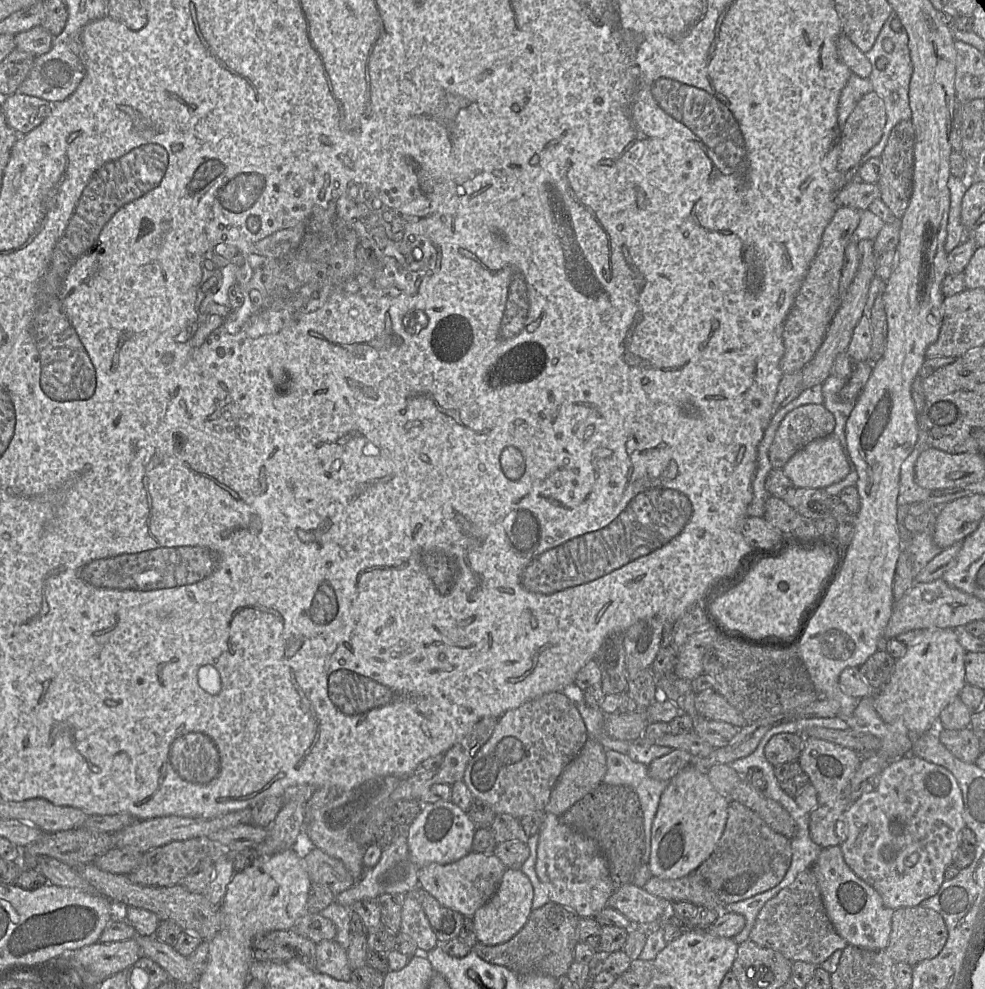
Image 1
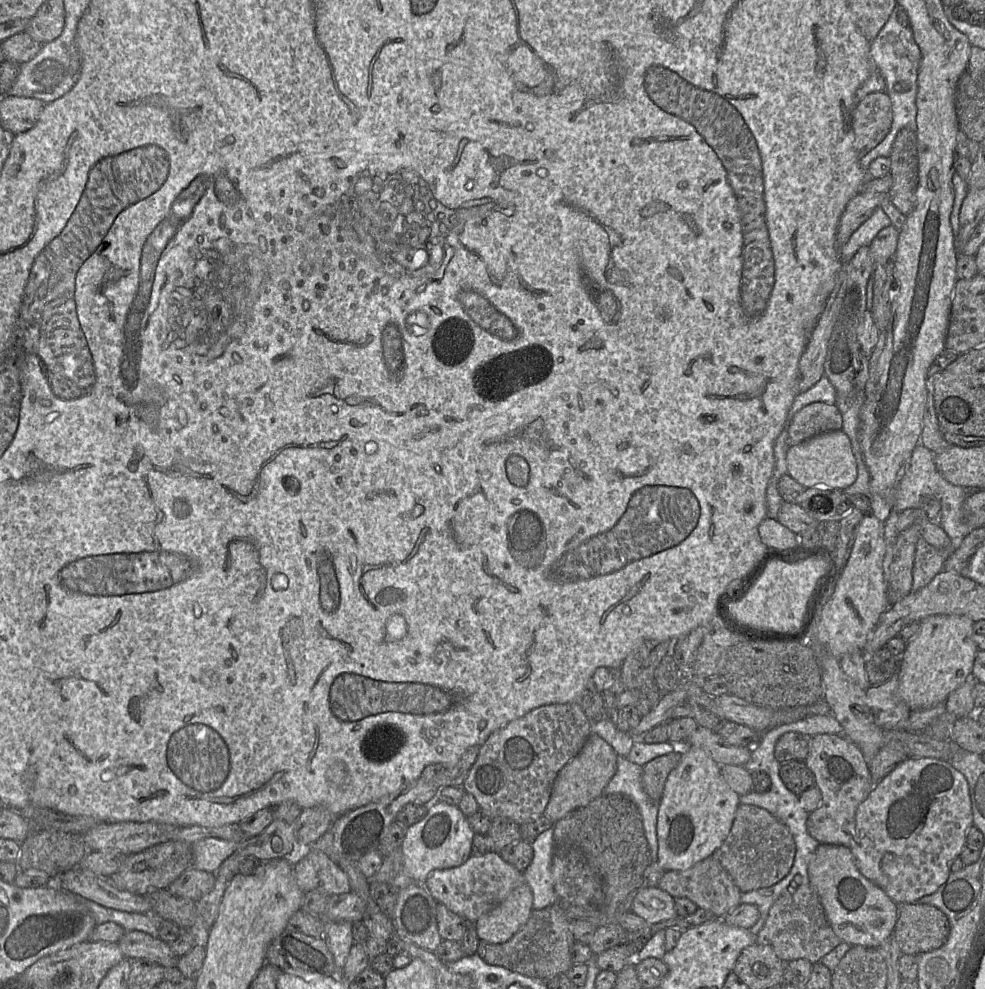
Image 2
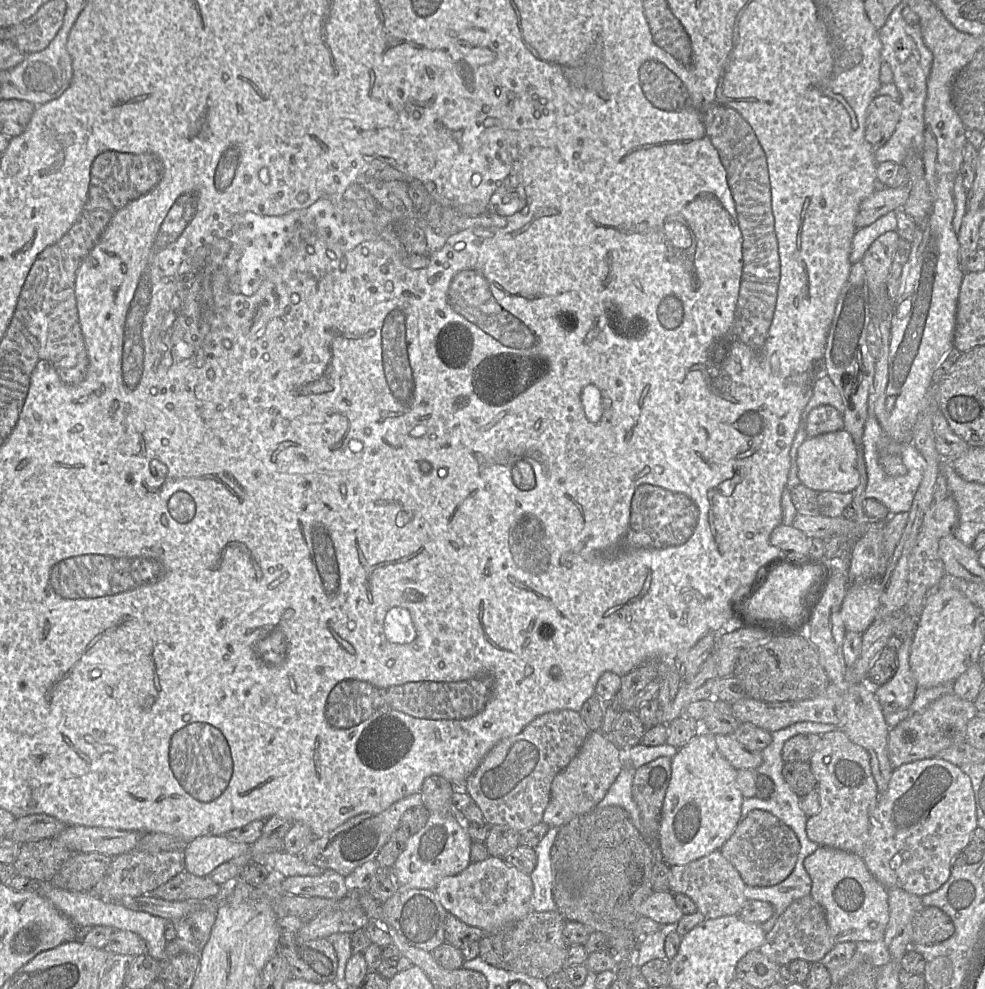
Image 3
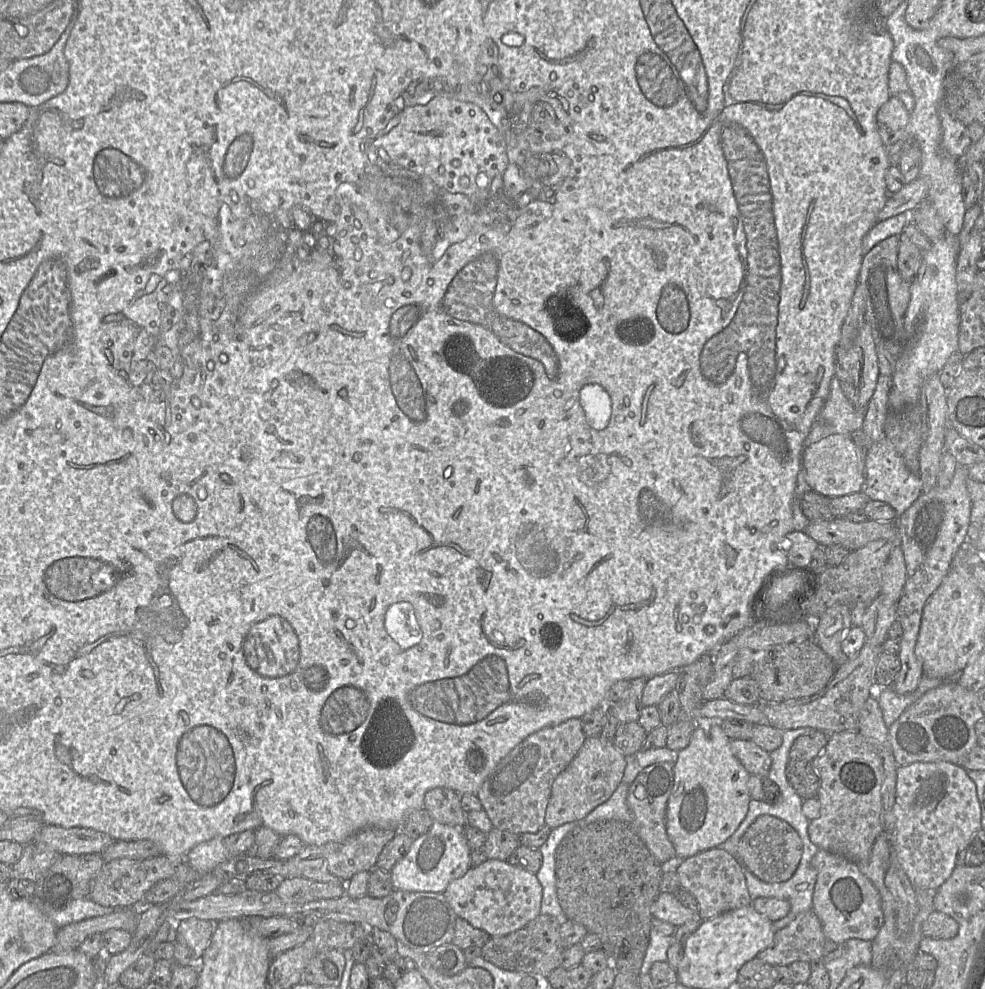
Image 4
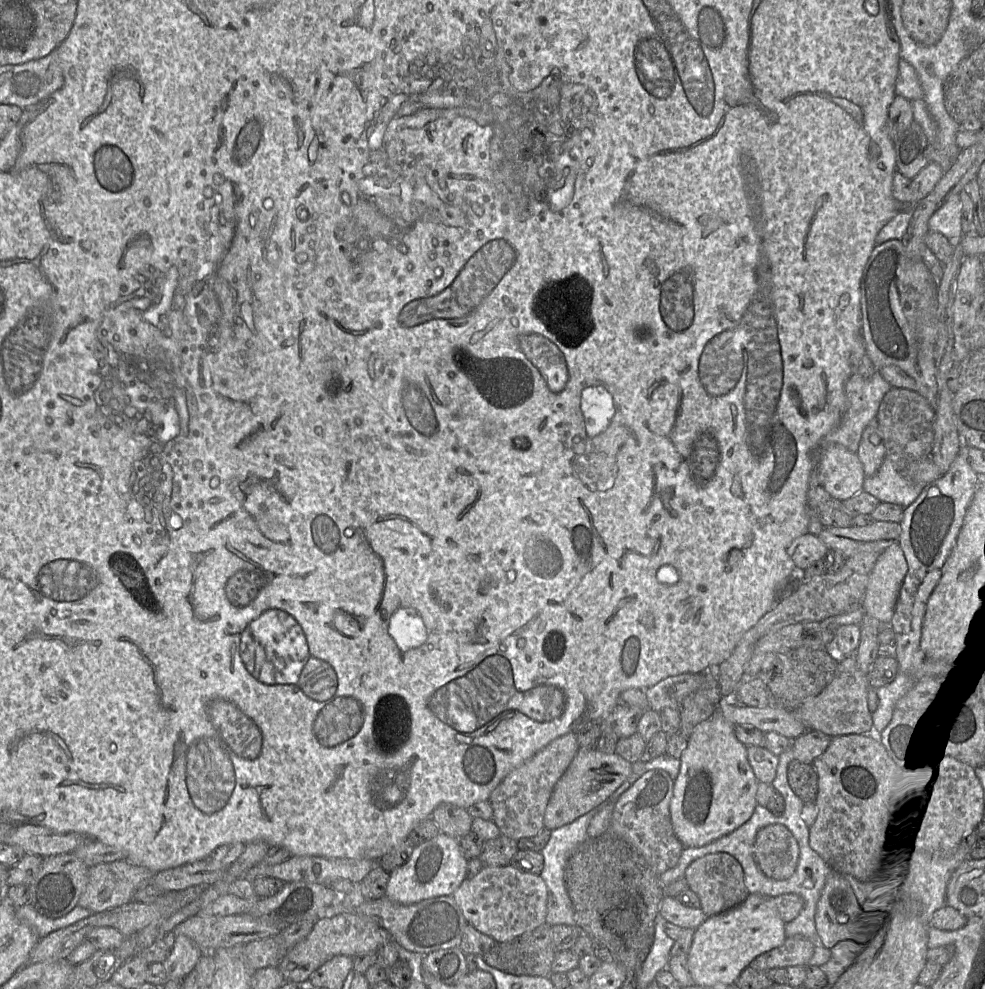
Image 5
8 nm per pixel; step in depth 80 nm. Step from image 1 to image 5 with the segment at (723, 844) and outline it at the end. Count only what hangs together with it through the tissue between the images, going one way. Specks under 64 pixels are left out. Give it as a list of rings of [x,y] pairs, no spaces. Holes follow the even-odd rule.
[[[782,824],[759,830],[753,842],[753,855],[761,871],[769,878],[785,880],[795,872],[799,861],[798,842]]]

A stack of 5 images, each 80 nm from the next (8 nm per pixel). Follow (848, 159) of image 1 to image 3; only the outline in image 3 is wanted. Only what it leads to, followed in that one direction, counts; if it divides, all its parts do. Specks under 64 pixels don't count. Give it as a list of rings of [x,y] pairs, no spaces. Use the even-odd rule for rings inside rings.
[[[878,95],[869,104],[865,122],[865,140],[873,150],[892,136],[901,114],[901,105],[888,95]]]

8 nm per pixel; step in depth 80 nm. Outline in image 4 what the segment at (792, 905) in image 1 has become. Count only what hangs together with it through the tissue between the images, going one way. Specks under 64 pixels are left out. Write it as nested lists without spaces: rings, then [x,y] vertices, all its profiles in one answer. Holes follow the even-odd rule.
[[[809,910],[776,930],[772,944],[756,957],[772,966],[790,965],[795,961],[811,963],[824,956],[826,940],[819,918]]]

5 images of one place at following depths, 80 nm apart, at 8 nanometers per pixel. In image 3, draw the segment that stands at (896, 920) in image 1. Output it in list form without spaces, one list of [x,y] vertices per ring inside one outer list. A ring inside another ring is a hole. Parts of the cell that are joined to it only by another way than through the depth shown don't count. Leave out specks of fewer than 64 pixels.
[[[924,906],[912,920],[912,944],[932,945],[943,942],[954,933],[950,917],[934,906]]]

